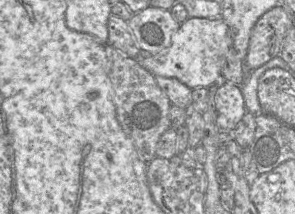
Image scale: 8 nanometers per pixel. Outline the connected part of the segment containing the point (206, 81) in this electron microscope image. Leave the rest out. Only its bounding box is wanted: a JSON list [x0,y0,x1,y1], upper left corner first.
[139,17,232,89]

